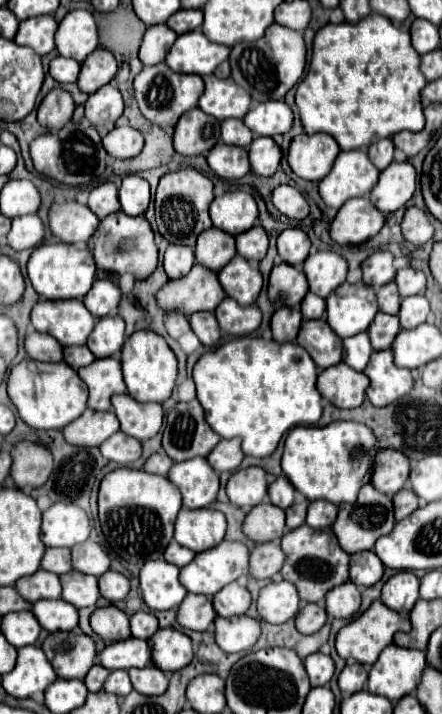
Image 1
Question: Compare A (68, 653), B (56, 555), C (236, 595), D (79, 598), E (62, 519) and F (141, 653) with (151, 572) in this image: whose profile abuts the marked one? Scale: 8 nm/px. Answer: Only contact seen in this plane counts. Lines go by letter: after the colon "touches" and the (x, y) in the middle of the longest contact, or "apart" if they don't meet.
A: apart
B: apart
C: apart
D: apart
E: apart
F: apart

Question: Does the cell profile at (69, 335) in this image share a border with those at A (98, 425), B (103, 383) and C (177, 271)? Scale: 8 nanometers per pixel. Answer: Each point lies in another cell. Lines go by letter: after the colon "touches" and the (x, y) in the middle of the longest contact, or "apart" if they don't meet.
A: apart
B: apart
C: apart

